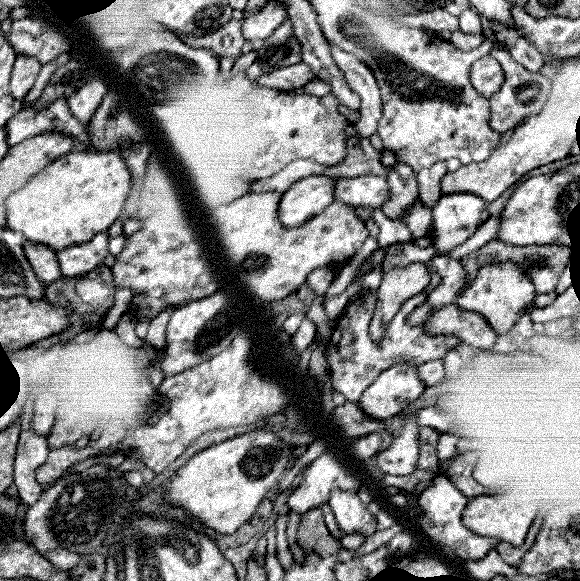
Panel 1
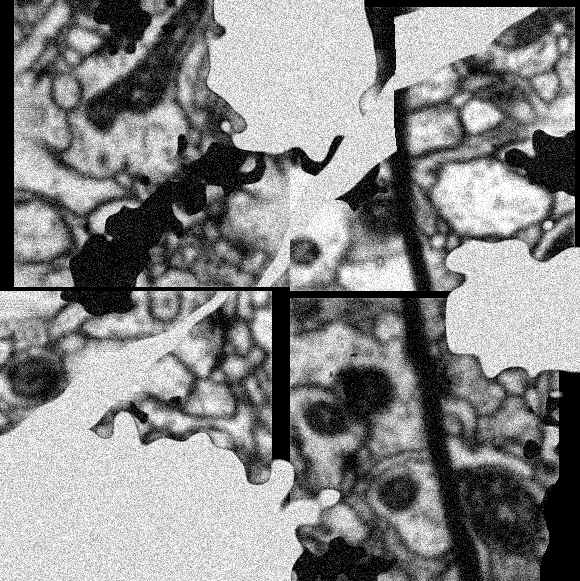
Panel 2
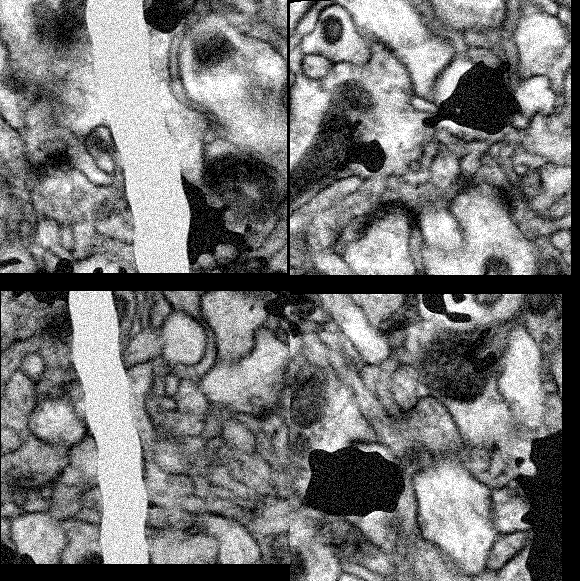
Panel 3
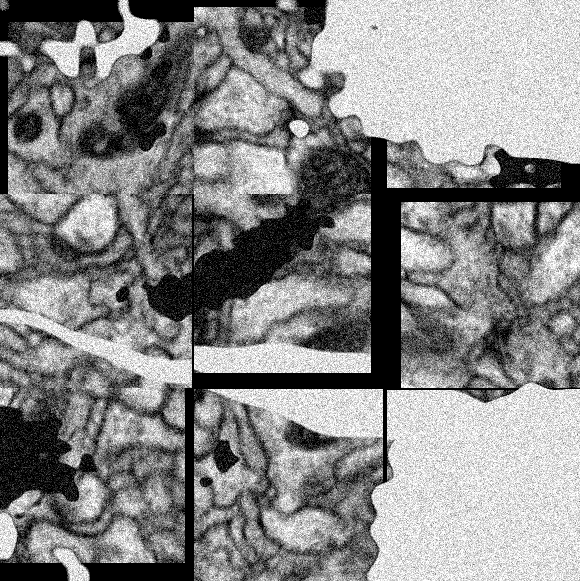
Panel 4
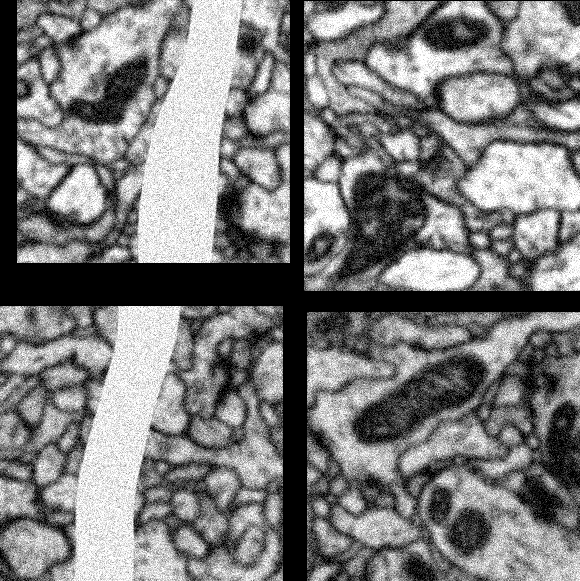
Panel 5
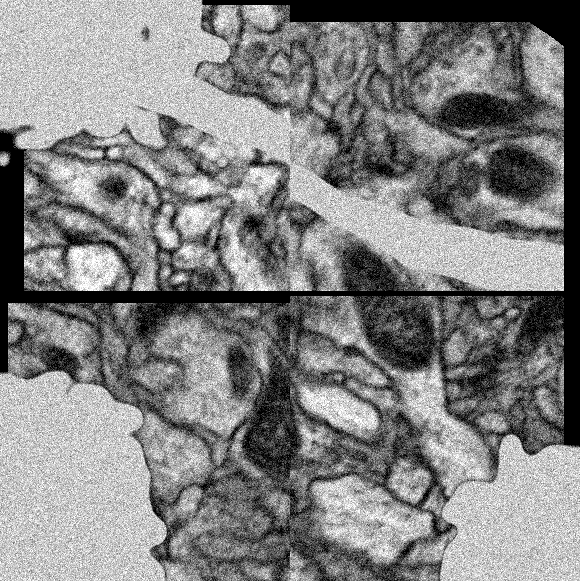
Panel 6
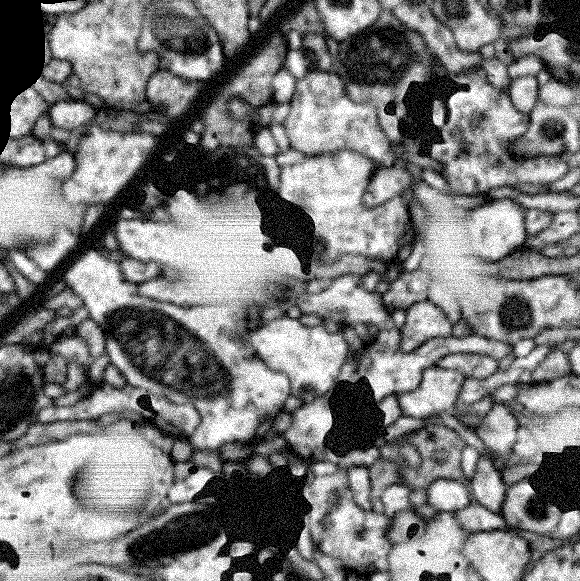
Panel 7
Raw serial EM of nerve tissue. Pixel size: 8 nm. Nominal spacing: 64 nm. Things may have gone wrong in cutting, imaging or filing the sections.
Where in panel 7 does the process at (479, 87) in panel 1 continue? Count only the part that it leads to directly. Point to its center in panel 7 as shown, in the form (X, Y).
(523, 92)

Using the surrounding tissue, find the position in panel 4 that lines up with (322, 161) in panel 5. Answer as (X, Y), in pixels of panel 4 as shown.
(272, 130)

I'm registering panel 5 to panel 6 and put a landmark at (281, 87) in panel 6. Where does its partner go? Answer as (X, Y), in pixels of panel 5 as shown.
(178, 453)

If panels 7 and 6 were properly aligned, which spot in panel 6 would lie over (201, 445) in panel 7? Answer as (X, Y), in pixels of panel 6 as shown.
(422, 183)

